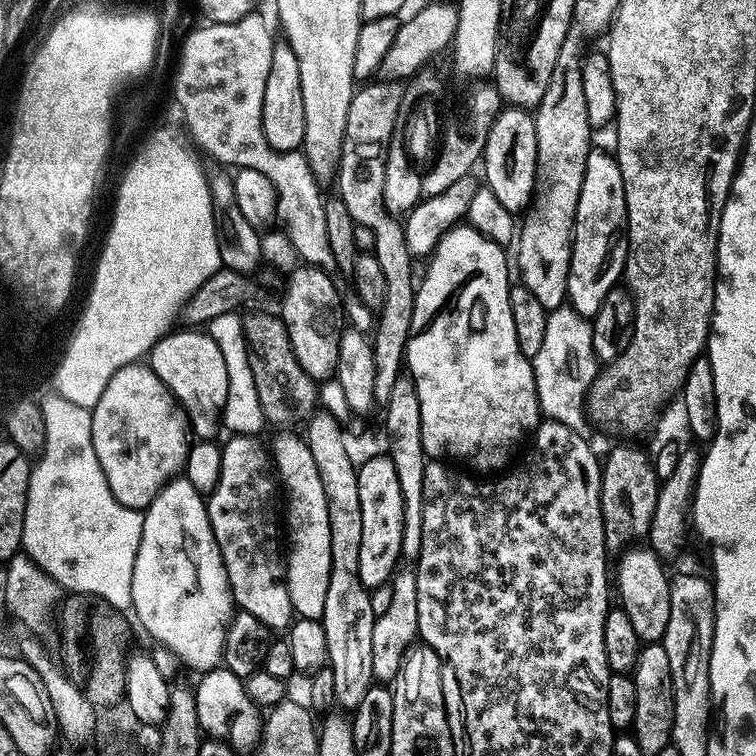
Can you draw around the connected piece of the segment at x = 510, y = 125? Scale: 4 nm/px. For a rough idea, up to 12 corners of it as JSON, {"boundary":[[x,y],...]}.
{"boundary":[[505,107],[488,132],[483,183],[514,214],[533,203],[533,113]]}

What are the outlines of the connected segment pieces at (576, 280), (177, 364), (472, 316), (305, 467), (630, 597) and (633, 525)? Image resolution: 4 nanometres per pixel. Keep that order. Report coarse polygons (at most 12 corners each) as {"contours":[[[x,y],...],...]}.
{"contours":[[[586,158],[567,303],[598,314],[628,257],[622,170]],[[173,330],[150,367],[196,440],[215,441],[226,362],[204,330]],[[467,222],[415,285],[425,457],[496,474],[542,419],[510,256]],[[275,434],[292,611],[323,621],[330,506],[307,439]],[[651,547],[614,568],[619,607],[642,642],[663,641],[670,576]],[[620,444],[603,457],[604,541],[647,537],[661,481],[652,456]]]}

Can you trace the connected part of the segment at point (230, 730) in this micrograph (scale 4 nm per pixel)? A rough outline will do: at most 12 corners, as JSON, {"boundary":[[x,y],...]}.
{"boundary":[[217,666],[195,685],[201,733],[239,753],[260,742],[262,712],[241,677]]}

